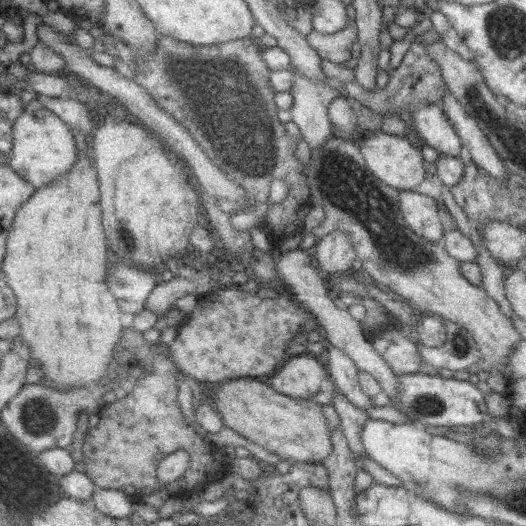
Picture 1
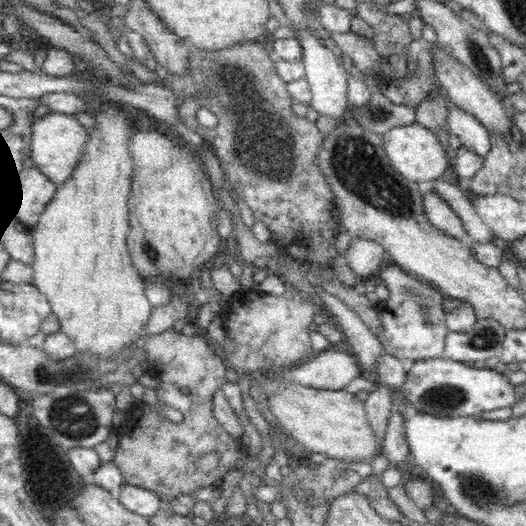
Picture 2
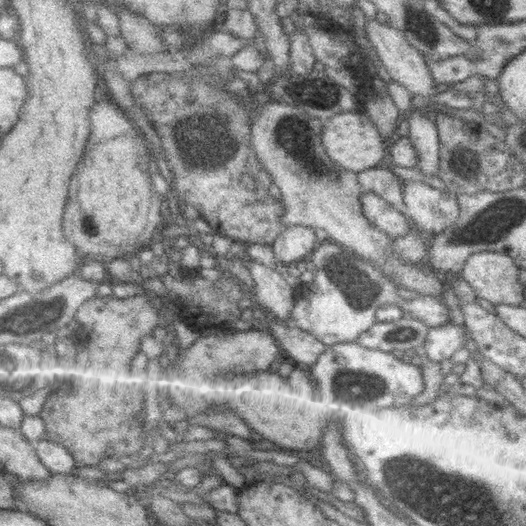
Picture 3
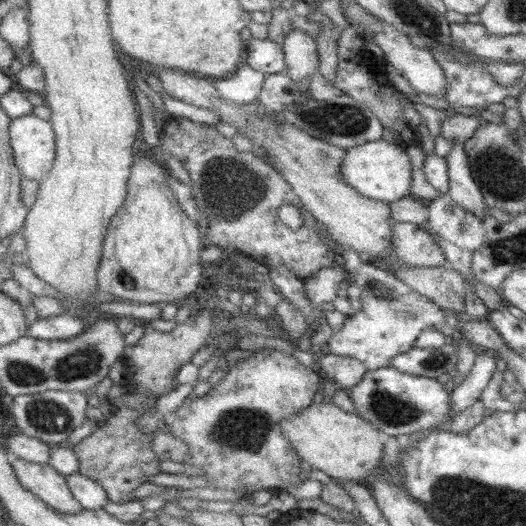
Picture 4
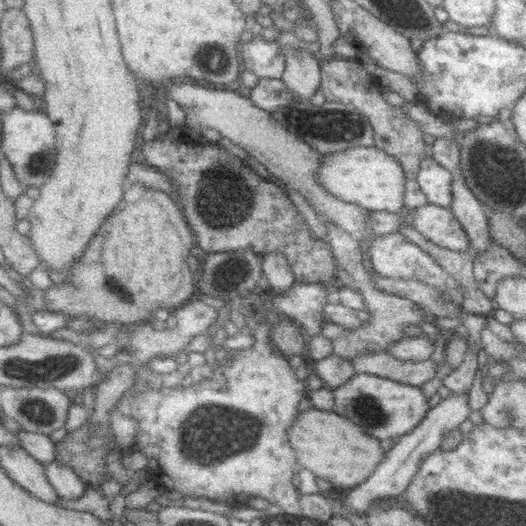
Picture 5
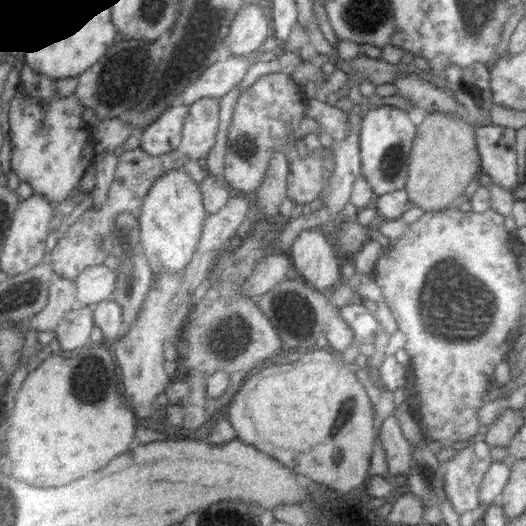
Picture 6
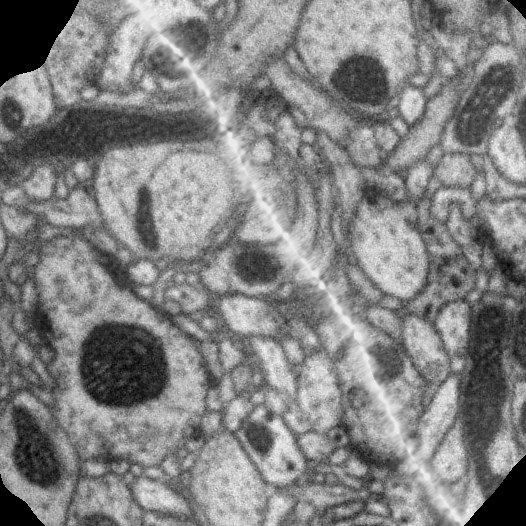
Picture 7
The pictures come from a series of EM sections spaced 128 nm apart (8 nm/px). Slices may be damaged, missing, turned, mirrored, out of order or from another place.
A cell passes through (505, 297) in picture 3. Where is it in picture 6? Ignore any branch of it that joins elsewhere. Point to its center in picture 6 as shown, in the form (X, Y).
(250, 28)

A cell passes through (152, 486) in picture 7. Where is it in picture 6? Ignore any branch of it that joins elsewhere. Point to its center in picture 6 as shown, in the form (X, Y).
(495, 143)

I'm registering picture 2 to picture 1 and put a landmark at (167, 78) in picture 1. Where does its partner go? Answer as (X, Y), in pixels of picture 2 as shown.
(187, 75)

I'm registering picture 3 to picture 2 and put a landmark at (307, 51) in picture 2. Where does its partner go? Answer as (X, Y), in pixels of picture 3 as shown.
(262, 27)

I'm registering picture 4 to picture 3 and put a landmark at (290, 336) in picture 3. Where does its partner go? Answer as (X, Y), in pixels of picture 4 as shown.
(334, 365)

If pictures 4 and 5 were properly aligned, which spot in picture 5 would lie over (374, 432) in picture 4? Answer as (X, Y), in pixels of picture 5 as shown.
(361, 438)

